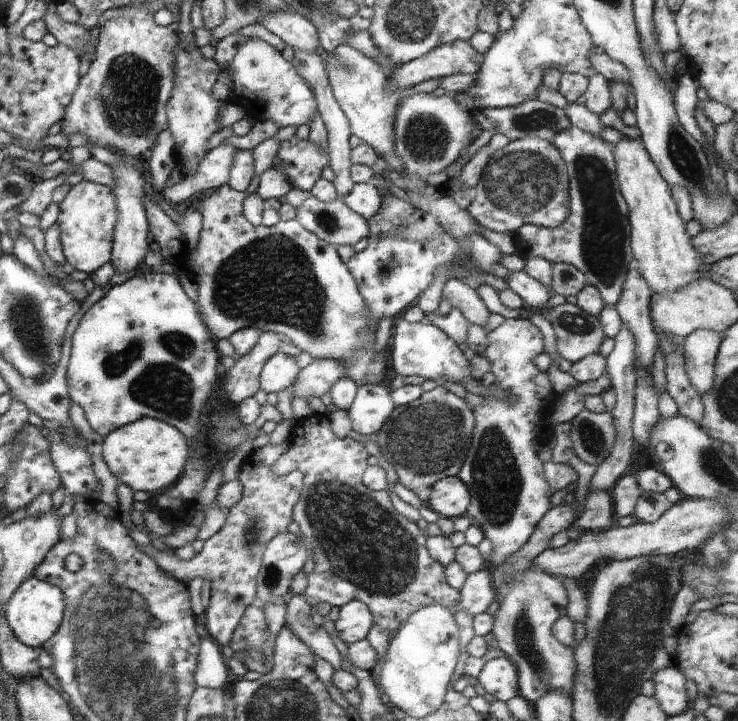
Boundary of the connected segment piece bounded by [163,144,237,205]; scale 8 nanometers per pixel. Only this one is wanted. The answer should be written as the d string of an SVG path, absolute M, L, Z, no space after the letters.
M221 144L209 150L200 160L195 174L186 176L178 184L165 187L164 200L171 204L178 204L188 200L194 194L200 194L204 190L216 190L224 184L228 184L229 172L236 156L237 148Z

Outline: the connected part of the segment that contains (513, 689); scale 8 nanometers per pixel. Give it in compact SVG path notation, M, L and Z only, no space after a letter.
M504 654L488 659L477 679L478 689L496 700L506 702L519 695L517 668Z

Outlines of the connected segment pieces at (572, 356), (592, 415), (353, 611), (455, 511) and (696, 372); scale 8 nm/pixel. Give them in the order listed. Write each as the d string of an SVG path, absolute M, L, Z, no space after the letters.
M564 303L548 309L544 317L554 329L560 357L575 363L599 352L605 334L597 316Z
M584 408L571 423L572 448L576 456L592 466L604 462L616 440L611 413L596 413Z
M352 600L340 607L335 628L340 640L350 645L366 639L373 622L372 612L370 612L368 606L358 600Z
M457 476L442 477L432 486L426 506L434 513L455 519L467 514L470 506L470 492Z
M696 329L682 343L686 354L686 374L694 390L702 396L714 384L714 366L721 338L718 331Z

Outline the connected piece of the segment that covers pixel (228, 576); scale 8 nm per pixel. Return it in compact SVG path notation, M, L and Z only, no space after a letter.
M283 444L266 445L252 449L246 457L238 476L243 486L242 498L238 504L229 508L224 526L204 542L202 551L190 560L178 558L175 548L164 550L154 548L152 544L141 546L170 576L188 582L192 580L208 580L210 582L211 597L205 610L205 627L210 638L220 647L228 646L232 642L232 635L248 606L256 603L257 582L256 575L262 568L262 555L268 542L278 534L288 532L288 526L293 520L293 508L302 490L304 475L293 470L285 475L271 472L272 465L284 454L288 448Z

